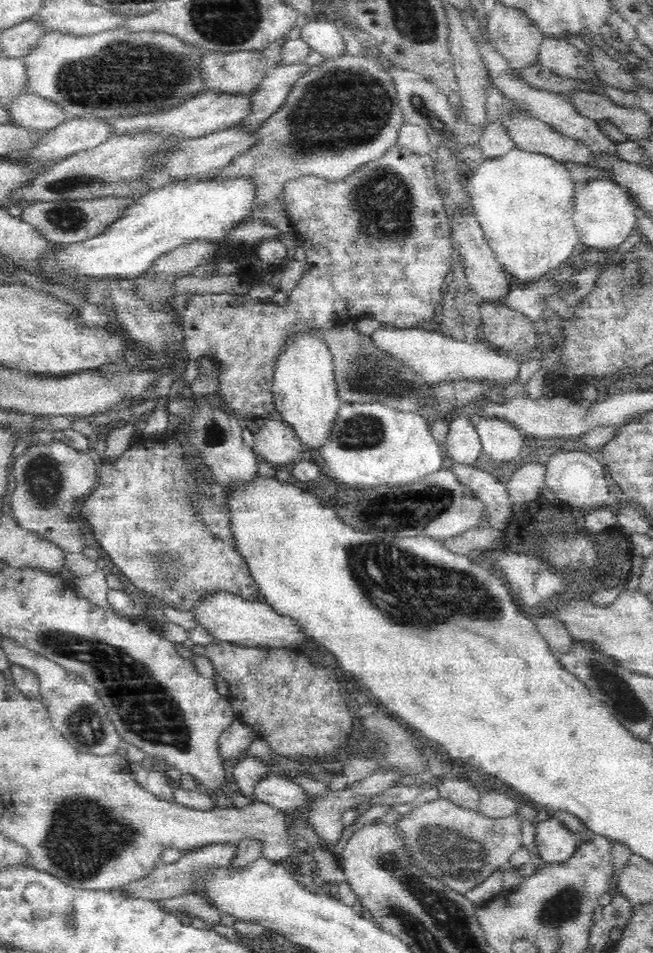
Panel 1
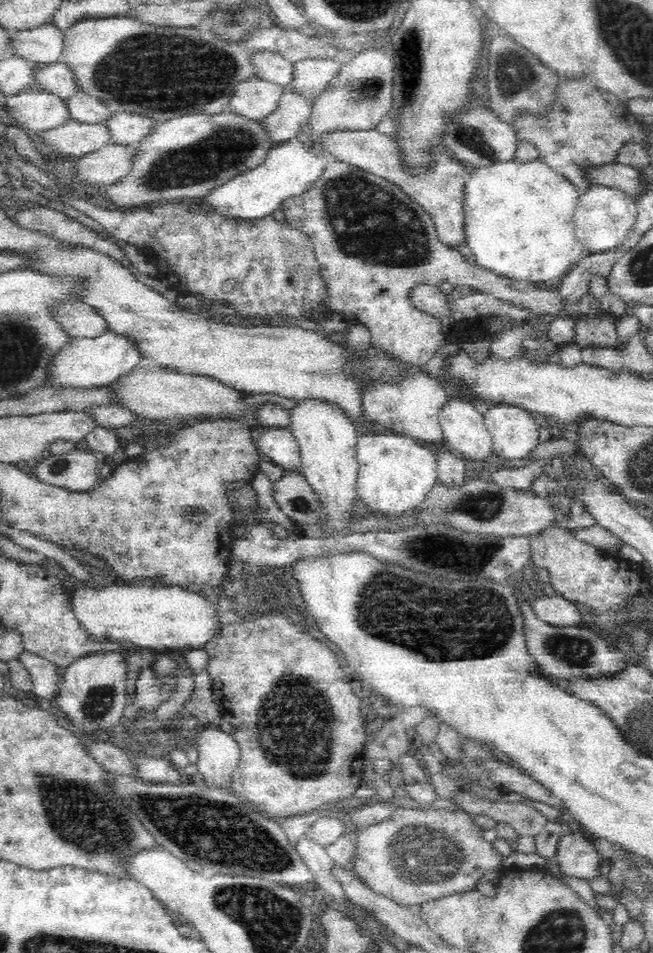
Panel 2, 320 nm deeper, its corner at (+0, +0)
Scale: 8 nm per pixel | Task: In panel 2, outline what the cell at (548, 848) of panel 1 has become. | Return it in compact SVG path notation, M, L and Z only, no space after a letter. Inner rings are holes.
M563 832L558 839L554 862L566 876L589 881L600 874L602 856L586 837Z

